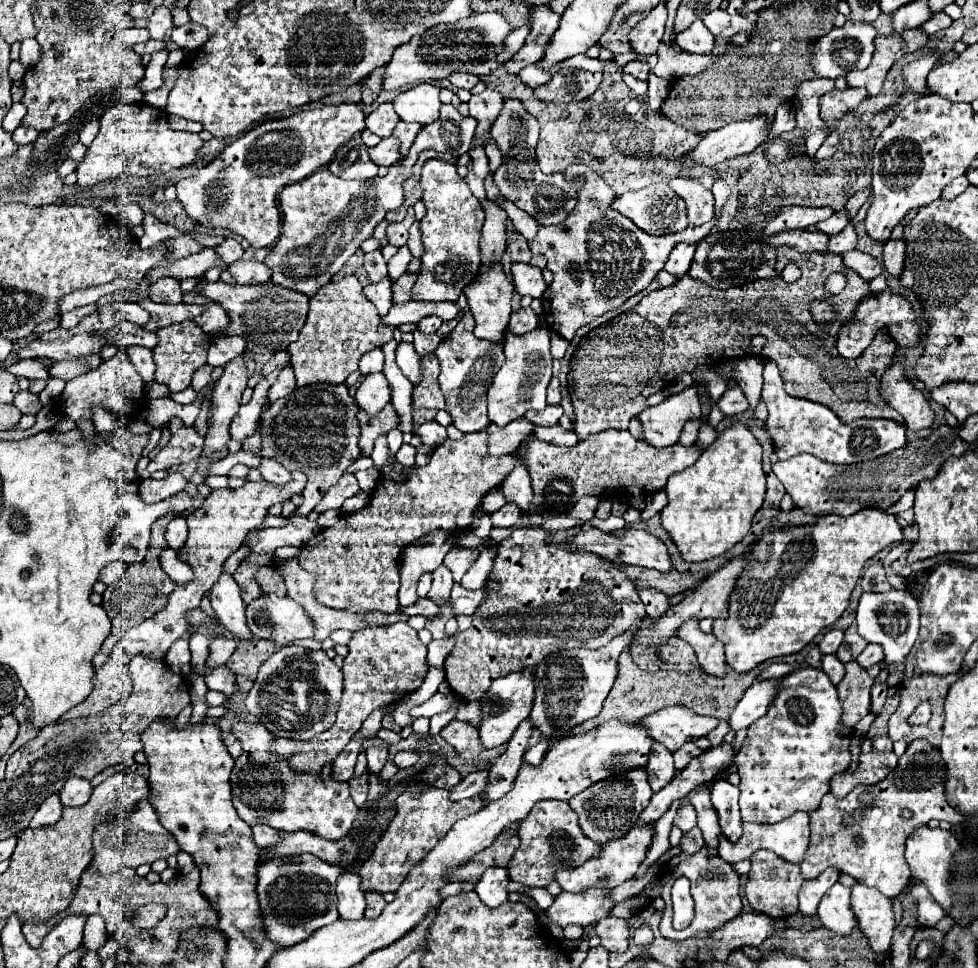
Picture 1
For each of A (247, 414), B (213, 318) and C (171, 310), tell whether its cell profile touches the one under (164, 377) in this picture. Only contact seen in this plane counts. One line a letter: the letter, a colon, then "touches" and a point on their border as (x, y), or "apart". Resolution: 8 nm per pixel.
A: apart
B: touches (202, 329)
C: touches (176, 322)

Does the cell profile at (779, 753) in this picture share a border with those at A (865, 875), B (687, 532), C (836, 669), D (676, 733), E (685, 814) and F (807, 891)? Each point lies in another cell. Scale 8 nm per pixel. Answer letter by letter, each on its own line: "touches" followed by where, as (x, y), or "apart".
A: touches (818, 805)
B: apart
C: touches (827, 675)
D: apart
E: apart
F: apart

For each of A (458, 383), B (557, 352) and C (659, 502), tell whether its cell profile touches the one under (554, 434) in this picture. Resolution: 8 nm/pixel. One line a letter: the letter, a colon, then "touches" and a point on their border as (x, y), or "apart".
A: apart
B: apart
C: apart

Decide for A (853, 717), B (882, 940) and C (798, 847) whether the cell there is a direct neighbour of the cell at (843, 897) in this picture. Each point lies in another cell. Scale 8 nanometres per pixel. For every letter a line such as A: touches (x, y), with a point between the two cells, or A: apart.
A: apart
B: touches (851, 906)
C: apart

